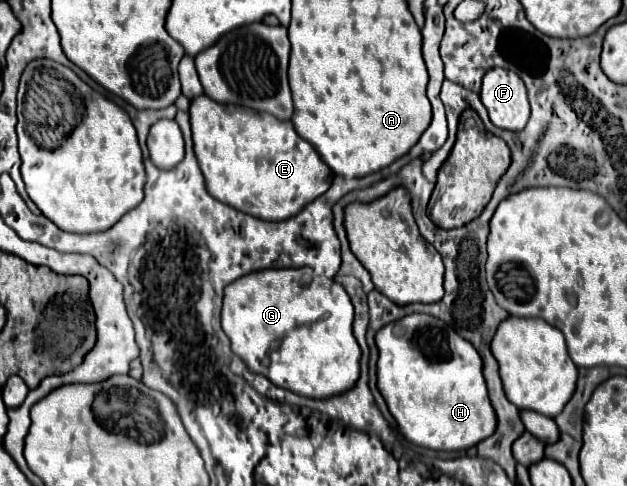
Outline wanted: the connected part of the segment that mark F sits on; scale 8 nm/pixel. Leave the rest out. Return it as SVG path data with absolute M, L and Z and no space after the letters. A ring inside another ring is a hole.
M489 69L483 77L483 87L481 87L481 101L489 111L489 119L495 127L499 129L509 129L509 131L519 131L527 125L529 121L529 101L527 101L527 89L525 83L519 79L517 73L509 69Z

